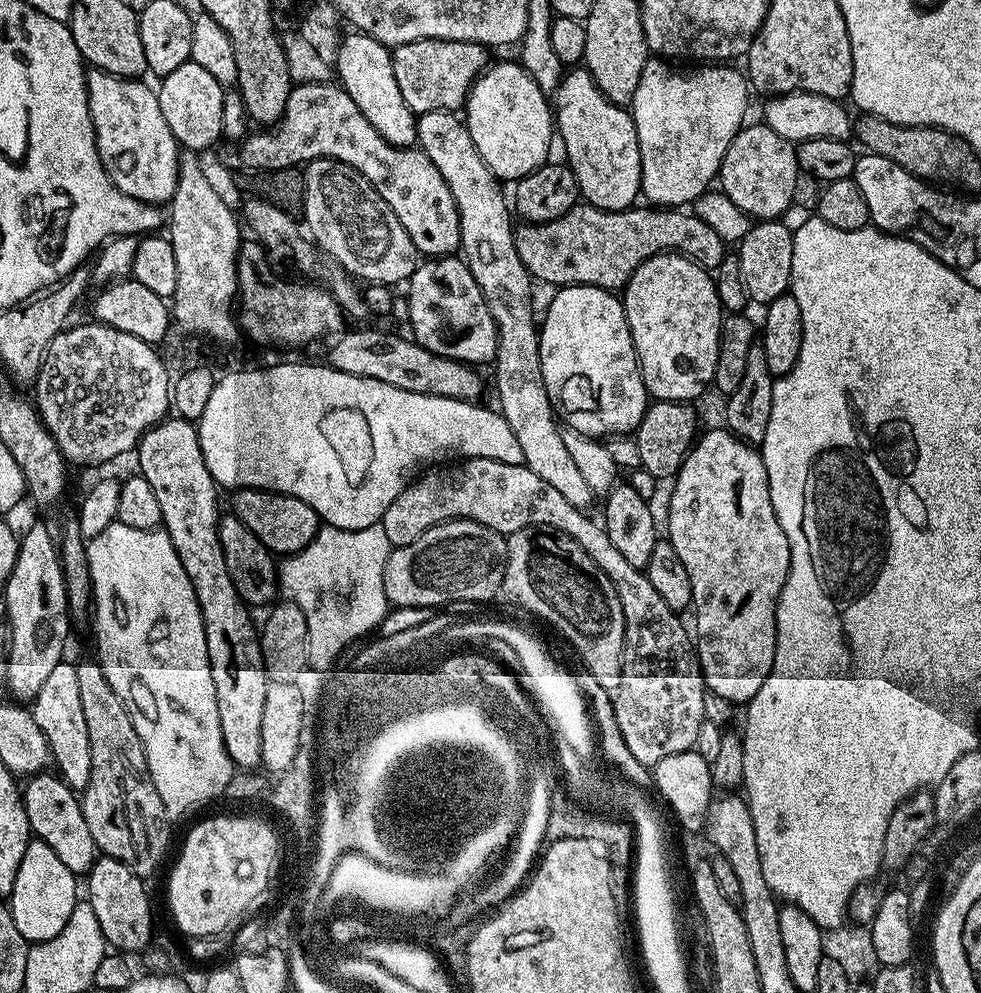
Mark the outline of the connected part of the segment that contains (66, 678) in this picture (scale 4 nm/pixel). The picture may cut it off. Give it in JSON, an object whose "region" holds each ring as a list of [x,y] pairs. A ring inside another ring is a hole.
{"region":[[[61,662],[42,682],[30,711],[38,730],[46,734],[46,742],[52,751],[52,764],[61,780],[73,790],[82,790],[90,782],[90,734],[86,734],[86,718],[82,715],[82,701],[78,690],[76,664]]]}

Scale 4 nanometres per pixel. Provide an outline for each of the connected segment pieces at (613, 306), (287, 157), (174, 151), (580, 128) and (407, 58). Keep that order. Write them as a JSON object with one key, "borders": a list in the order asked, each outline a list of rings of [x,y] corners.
{"borders":[[[[569,284],[557,292],[560,293],[549,302],[548,313],[544,320],[542,316],[542,327],[539,329],[542,378],[557,417],[567,427],[587,436],[615,438],[621,434],[635,433],[649,406],[650,397],[644,388],[621,297],[609,289],[585,284]]],[[[339,83],[296,84],[286,102],[286,110],[274,130],[260,130],[257,136],[246,135],[238,149],[240,149],[241,162],[256,172],[294,168],[305,162],[325,158],[341,160],[343,164],[349,164],[351,168],[361,172],[374,186],[374,190],[382,194],[386,206],[394,210],[394,218],[402,222],[406,234],[410,234],[410,242],[414,242],[417,253],[421,257],[451,256],[459,249],[458,206],[454,206],[454,194],[450,194],[450,186],[446,186],[446,178],[438,174],[438,166],[434,166],[434,162],[430,162],[430,158],[425,152],[421,152],[419,147],[396,148],[390,142],[386,142],[386,138],[382,138],[378,130],[374,130],[374,126],[366,122],[366,114],[358,110],[354,98],[350,98],[350,94],[346,94],[346,90],[340,87]]],[[[95,70],[89,71],[87,78],[90,118],[96,131],[96,152],[114,186],[146,204],[160,206],[163,205],[163,200],[164,203],[171,201],[178,182],[180,152],[170,126],[166,126],[166,118],[162,118],[159,95],[153,89],[151,92],[146,85],[140,84],[144,82],[136,78],[112,76],[108,72]]],[[[576,66],[563,73],[554,93],[554,128],[559,143],[560,140],[564,143],[564,152],[568,155],[566,163],[574,170],[574,178],[578,178],[580,195],[587,203],[607,212],[620,212],[637,203],[641,195],[640,147],[631,111],[627,107],[611,104],[598,90],[587,68]]],[[[457,40],[406,42],[395,45],[391,54],[394,78],[398,78],[398,90],[402,90],[406,106],[410,106],[410,110],[417,114],[463,109],[473,82],[490,64],[490,52],[485,45]]]]}

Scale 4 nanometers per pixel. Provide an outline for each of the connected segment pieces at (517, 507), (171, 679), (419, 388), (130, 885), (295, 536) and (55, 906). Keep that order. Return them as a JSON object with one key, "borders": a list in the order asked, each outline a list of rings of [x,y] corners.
{"borders":[[[[490,458],[461,459],[447,466],[436,466],[416,477],[407,488],[390,502],[390,510],[386,510],[383,518],[386,538],[392,548],[401,548],[414,538],[418,538],[426,530],[448,520],[473,520],[495,532],[511,534],[533,526],[547,526],[563,535],[574,538],[594,558],[594,562],[614,582],[618,598],[622,602],[624,615],[624,661],[622,662],[622,678],[614,690],[612,705],[618,718],[618,730],[622,730],[622,738],[626,738],[626,747],[630,754],[638,758],[638,762],[654,766],[662,762],[662,758],[670,758],[670,754],[691,752],[696,747],[698,730],[706,721],[704,718],[704,694],[706,685],[704,675],[700,673],[700,661],[696,658],[693,637],[684,629],[681,617],[666,602],[662,602],[658,590],[650,586],[650,578],[641,569],[630,566],[625,556],[614,547],[614,542],[606,534],[599,523],[588,517],[583,508],[575,508],[550,482],[538,478],[534,470],[522,464],[507,464]]],[[[114,522],[102,530],[102,534],[91,537],[87,541],[88,549],[88,578],[92,588],[92,600],[96,603],[96,652],[100,669],[106,674],[110,686],[114,686],[114,694],[122,698],[127,706],[130,718],[134,722],[134,730],[138,730],[138,738],[144,747],[148,759],[150,778],[158,790],[158,798],[162,798],[164,812],[169,821],[176,822],[183,818],[187,812],[208,804],[212,799],[223,797],[226,784],[234,773],[234,765],[222,738],[222,726],[218,718],[218,698],[214,694],[214,678],[210,674],[210,658],[206,650],[206,634],[204,633],[204,619],[200,613],[200,603],[196,601],[194,586],[190,578],[186,578],[186,570],[182,570],[182,562],[170,542],[168,533],[163,530],[148,529],[136,530],[119,522]]],[[[348,332],[335,337],[336,345],[328,352],[327,363],[337,368],[339,372],[374,378],[378,382],[386,382],[390,386],[398,386],[398,390],[410,390],[414,394],[430,394],[442,398],[454,398],[455,400],[479,401],[480,391],[484,384],[475,367],[465,364],[462,360],[451,360],[445,356],[435,356],[430,350],[426,350],[415,339],[407,335],[395,336],[392,332]]],[[[106,855],[97,859],[96,865],[86,874],[87,880],[86,903],[94,906],[94,915],[98,918],[98,926],[102,926],[105,941],[124,954],[143,953],[152,940],[152,904],[148,901],[147,890],[144,889],[145,881],[122,862]]],[[[238,488],[231,493],[231,515],[236,516],[262,542],[269,552],[287,558],[294,552],[301,552],[303,548],[315,538],[322,527],[320,516],[302,498],[294,498],[290,494],[269,492],[267,488]]],[[[35,838],[29,839],[26,854],[22,854],[22,866],[18,866],[18,878],[14,878],[14,890],[10,897],[10,911],[14,918],[14,926],[18,926],[18,934],[22,934],[29,942],[49,940],[58,935],[78,903],[76,884],[77,877],[73,876],[70,870],[66,870],[66,866],[62,866],[58,854],[54,854],[54,850],[46,846],[46,842]]]]}

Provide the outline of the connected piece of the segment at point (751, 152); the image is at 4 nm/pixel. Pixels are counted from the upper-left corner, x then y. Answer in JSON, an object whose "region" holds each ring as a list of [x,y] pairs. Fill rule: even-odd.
{"region":[[[763,122],[751,124],[741,128],[730,142],[722,158],[718,188],[748,217],[775,220],[797,199],[796,179],[801,179],[802,173],[796,161],[796,144],[774,134]]]}

